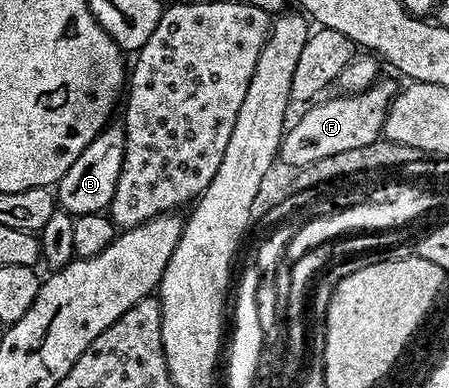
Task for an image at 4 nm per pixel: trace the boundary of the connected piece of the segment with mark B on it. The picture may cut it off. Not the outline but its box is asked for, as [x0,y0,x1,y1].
[55,122,125,218]

